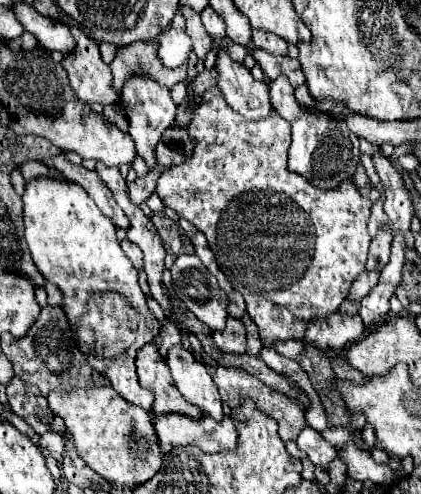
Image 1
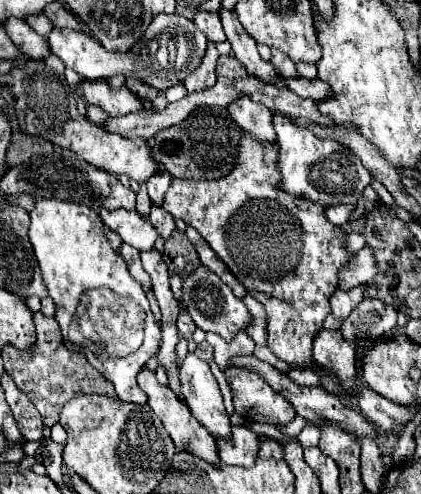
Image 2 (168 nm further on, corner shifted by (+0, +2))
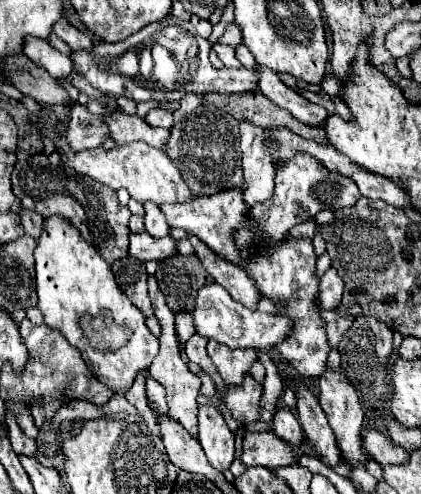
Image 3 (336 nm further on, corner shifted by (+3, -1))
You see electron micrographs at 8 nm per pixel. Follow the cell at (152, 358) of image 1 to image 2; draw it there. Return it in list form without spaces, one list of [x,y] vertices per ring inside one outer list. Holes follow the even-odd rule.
[[[147,367],[141,369],[137,381],[139,381],[139,387],[141,387],[141,389],[147,393],[147,397],[149,397],[149,407],[151,407],[153,413],[161,419],[165,431],[169,433],[169,437],[173,439],[173,443],[177,445],[177,449],[185,449],[185,447],[187,447],[189,453],[195,453],[197,457],[205,459],[207,463],[219,465],[221,461],[219,461],[219,457],[217,457],[217,445],[215,445],[213,435],[209,435],[209,431],[205,431],[205,427],[193,417],[193,413],[189,411],[189,407],[187,407],[177,395],[173,395],[173,389],[171,389],[169,385],[161,385],[161,383],[157,381],[157,377],[155,377],[155,371],[151,371],[151,369],[147,369]]]

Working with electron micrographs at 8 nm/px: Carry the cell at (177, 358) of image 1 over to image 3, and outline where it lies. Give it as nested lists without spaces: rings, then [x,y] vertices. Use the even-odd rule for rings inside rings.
[[[200,406],[198,422],[198,440],[210,464],[220,472],[228,470],[234,460],[234,434],[226,426],[222,414],[214,406]]]

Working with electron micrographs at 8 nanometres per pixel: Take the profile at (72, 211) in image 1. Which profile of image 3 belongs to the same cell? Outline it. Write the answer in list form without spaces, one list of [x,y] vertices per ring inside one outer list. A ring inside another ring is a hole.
[[[62,218],[44,220],[34,258],[38,308],[46,326],[60,330],[70,346],[80,350],[82,360],[102,384],[114,392],[130,390],[138,370],[150,366],[158,354],[158,340],[146,328],[140,310],[134,310],[126,294],[118,290],[110,264]]]

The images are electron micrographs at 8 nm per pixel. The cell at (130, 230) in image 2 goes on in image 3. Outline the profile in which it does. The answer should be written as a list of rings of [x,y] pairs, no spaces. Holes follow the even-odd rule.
[[[142,232],[142,234],[130,234],[130,256],[138,258],[140,262],[148,262],[148,260],[166,260],[172,256],[178,256],[178,244],[172,236],[166,238],[150,238],[150,234]]]

